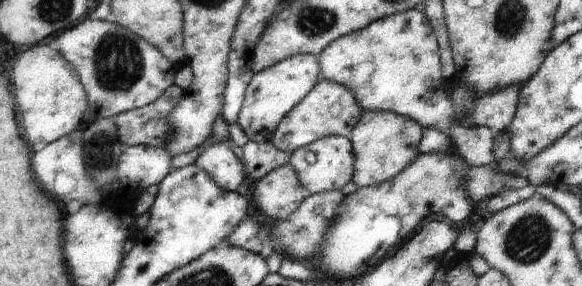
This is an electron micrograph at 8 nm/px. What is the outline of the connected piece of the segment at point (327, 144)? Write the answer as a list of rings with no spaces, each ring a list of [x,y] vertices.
[[[327,136],[290,153],[289,164],[295,170],[301,185],[309,193],[320,194],[340,190],[352,180],[354,172],[353,148],[349,138]]]

